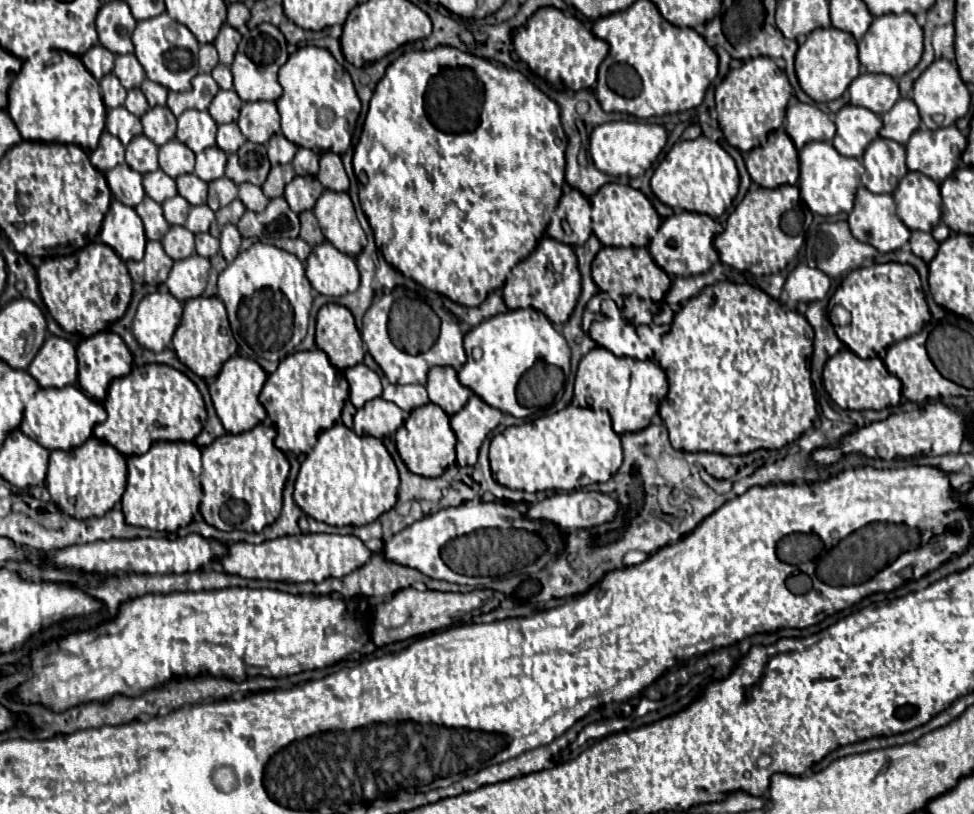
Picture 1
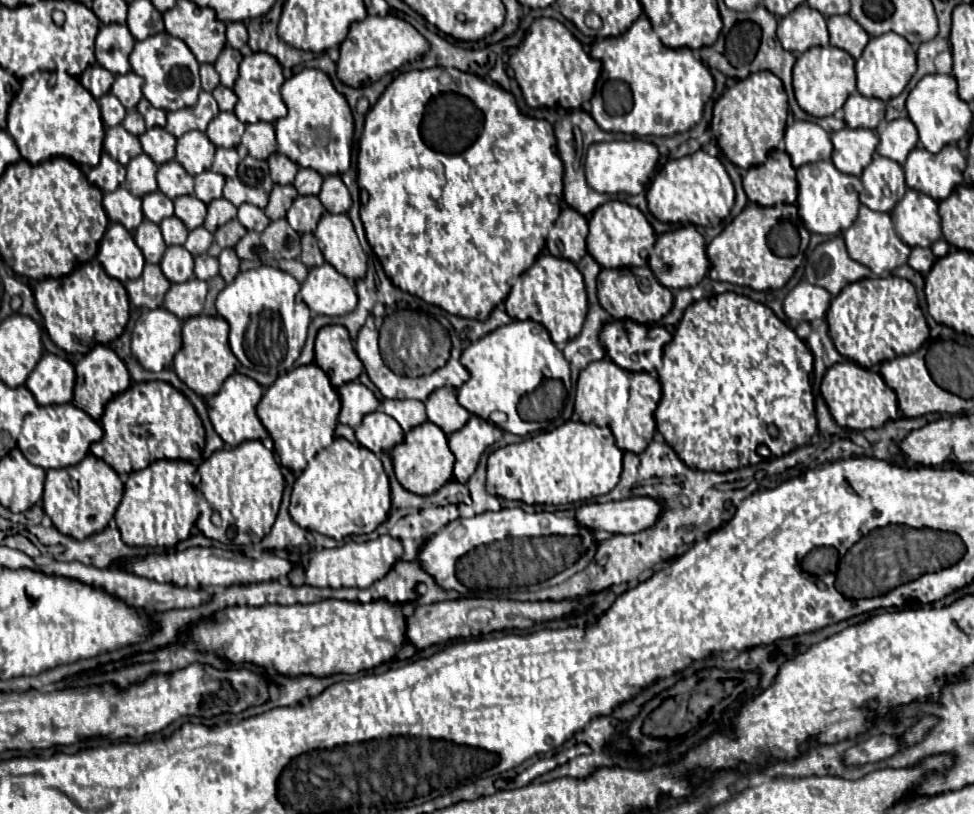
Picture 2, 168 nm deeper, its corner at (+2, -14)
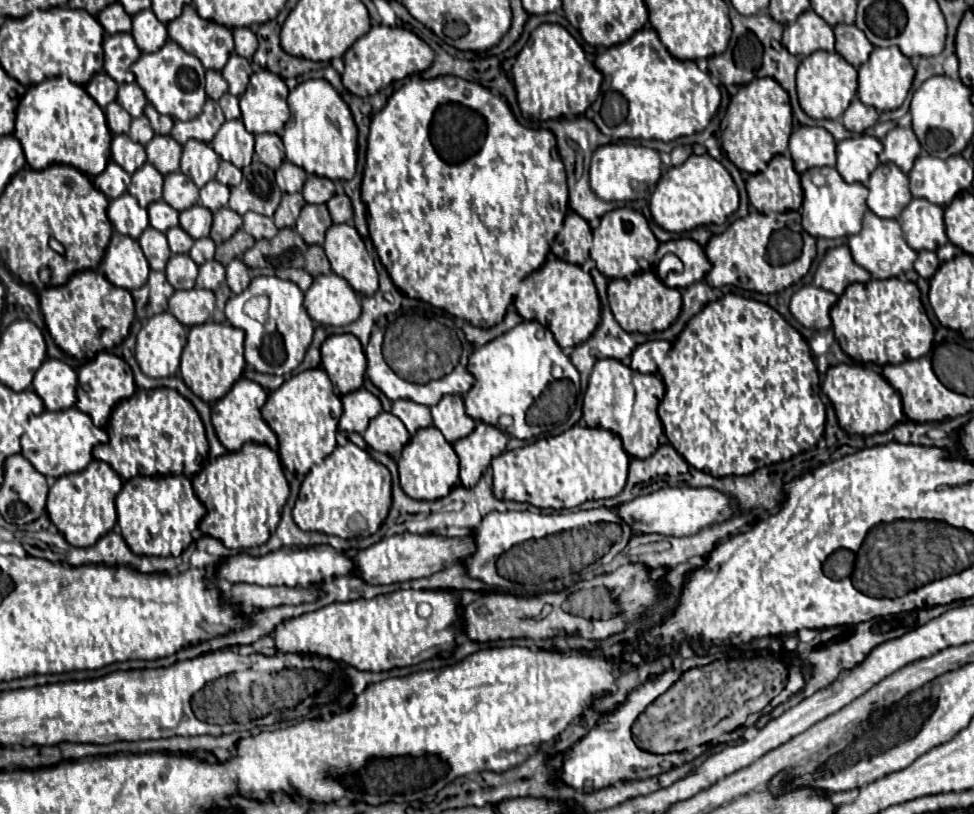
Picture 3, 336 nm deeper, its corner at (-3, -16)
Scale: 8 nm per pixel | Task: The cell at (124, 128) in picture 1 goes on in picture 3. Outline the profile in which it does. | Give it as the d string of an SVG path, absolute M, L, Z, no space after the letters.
M114 136L112 160L122 166L128 174L134 174L134 170L138 170L146 162L146 152L142 144L132 142L128 136Z

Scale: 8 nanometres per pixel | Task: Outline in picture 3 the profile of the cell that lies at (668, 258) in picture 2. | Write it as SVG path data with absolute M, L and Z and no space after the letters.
M680 238L680 240L670 240L670 242L660 244L656 258L654 258L654 266L660 262L660 258L666 252L676 254L684 264L684 270L678 276L668 276L664 280L670 288L686 288L694 282L700 282L700 280L704 280L706 272L710 270L710 260L706 260L704 250L698 246L698 242L694 242L690 238Z

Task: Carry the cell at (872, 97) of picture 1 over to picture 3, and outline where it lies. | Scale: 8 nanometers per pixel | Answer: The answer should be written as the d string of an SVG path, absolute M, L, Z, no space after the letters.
M858 98L852 100L848 110L842 114L842 124L848 132L862 134L866 128L874 126L878 122L878 112L866 104L862 104Z

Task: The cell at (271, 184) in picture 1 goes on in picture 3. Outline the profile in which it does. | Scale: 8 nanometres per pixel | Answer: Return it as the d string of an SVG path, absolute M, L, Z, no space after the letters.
M284 196L280 208L278 208L276 214L274 214L274 222L276 222L278 228L294 228L294 224L296 224L296 218L294 218L292 212L290 212L290 206L288 206L286 196Z

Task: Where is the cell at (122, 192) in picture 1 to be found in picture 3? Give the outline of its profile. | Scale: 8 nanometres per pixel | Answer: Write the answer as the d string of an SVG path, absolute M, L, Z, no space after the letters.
M124 192L118 200L110 200L108 218L114 230L134 240L138 240L138 236L148 228L148 212L128 192Z

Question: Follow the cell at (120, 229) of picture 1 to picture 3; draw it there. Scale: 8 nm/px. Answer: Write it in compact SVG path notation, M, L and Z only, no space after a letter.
M114 232L98 272L102 272L118 288L136 290L146 284L150 266L146 264L142 248L138 248L136 240L130 240L130 236L118 236L118 232Z

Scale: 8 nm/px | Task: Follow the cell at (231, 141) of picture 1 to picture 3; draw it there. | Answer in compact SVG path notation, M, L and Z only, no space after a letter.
M220 162L220 168L218 168L218 174L216 174L216 180L228 188L232 186L238 186L240 184L240 178L242 178L242 172L230 164L230 162Z

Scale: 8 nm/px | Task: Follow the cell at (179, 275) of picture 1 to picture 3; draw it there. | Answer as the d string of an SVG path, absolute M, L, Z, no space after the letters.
M192 288L192 290L178 290L168 300L170 312L176 320L184 326L196 326L210 320L214 312L214 292Z

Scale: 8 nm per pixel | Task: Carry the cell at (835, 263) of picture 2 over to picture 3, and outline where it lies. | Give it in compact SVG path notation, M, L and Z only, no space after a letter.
M846 244L830 248L824 256L824 260L820 262L816 274L814 274L814 284L818 284L818 288L826 288L834 294L842 294L846 290L846 286L854 284L854 282L868 282L872 276L870 272L866 272L862 266L858 266L852 260L852 254L848 250Z

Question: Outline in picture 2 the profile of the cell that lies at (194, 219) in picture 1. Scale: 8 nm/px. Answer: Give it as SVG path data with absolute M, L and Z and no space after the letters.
M199 226L199 228L195 228L195 230L189 230L185 248L187 248L193 256L199 256L199 254L207 252L207 248L211 246L211 242L213 242L213 234L211 234L209 230L205 230L203 226Z

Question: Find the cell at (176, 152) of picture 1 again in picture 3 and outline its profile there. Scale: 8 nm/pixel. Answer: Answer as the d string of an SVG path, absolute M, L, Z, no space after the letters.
M172 172L164 178L164 202L178 212L188 210L198 204L198 188L182 172Z

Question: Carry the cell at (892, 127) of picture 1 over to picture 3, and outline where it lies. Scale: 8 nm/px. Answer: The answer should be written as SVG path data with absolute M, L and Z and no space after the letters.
M896 126L886 134L882 144L884 144L884 160L896 164L904 174L910 172L914 160L920 156L920 144L912 128Z

